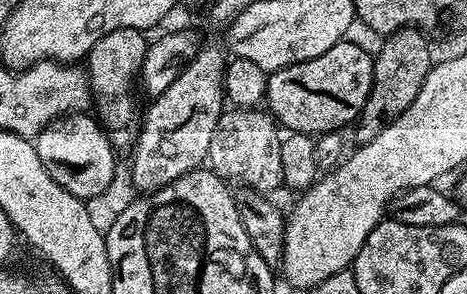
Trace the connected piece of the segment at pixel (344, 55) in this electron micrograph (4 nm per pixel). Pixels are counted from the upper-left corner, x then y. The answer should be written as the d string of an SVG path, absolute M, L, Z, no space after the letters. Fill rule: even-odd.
M352 39L335 43L331 51L323 51L315 59L307 59L303 63L288 65L268 74L265 82L264 100L269 101L268 112L275 118L278 126L284 127L289 133L336 133L344 130L344 125L352 126L363 111L363 103L367 103L367 95L371 95L373 86L373 58L361 45Z

